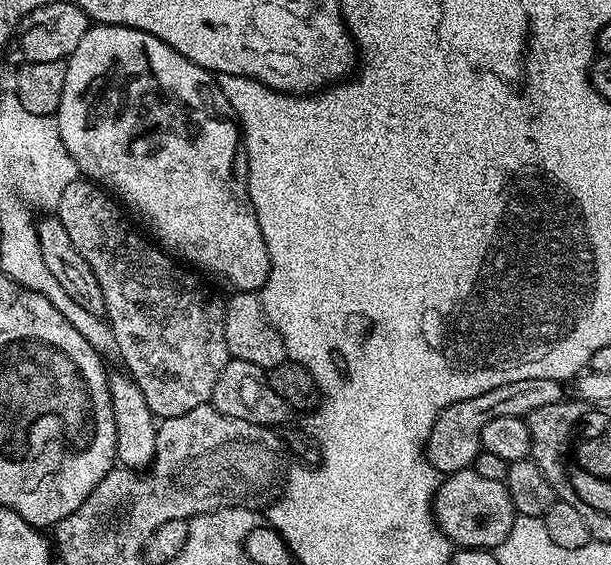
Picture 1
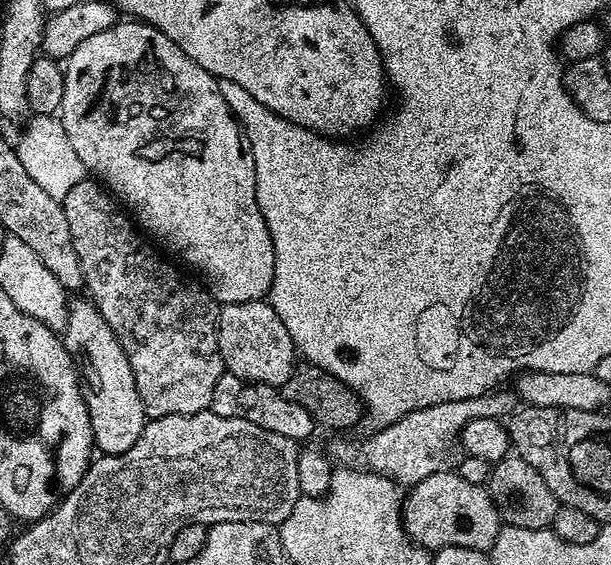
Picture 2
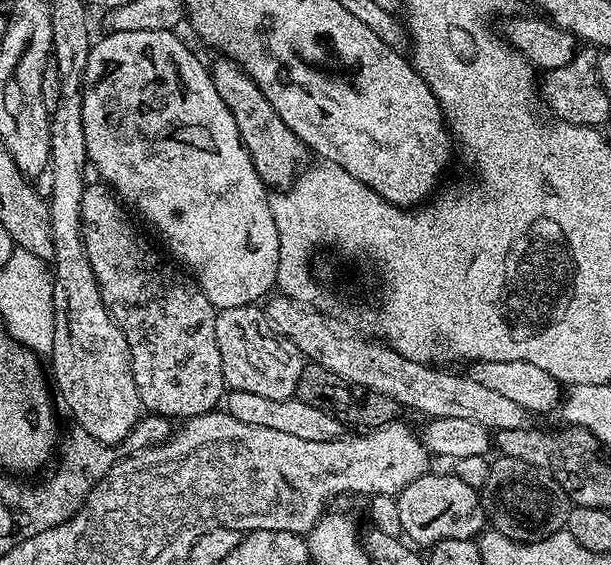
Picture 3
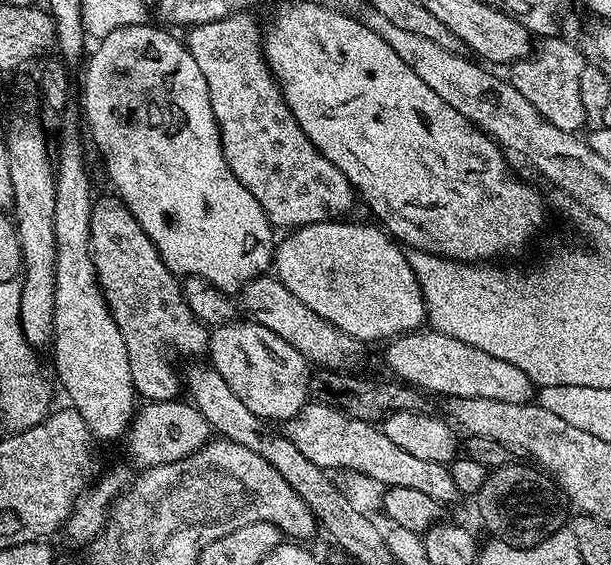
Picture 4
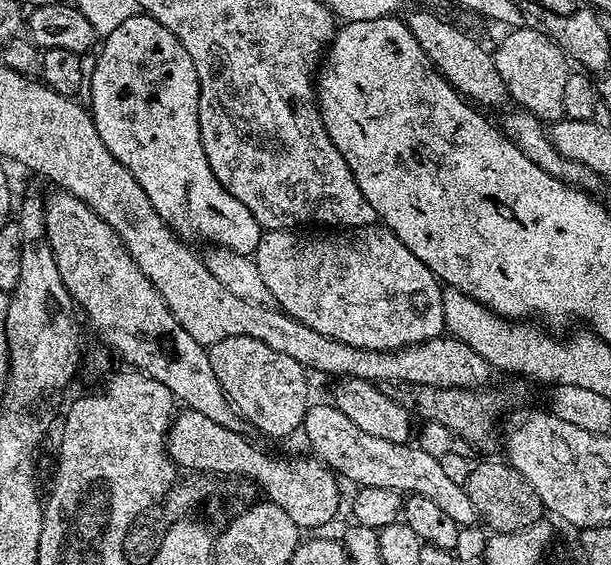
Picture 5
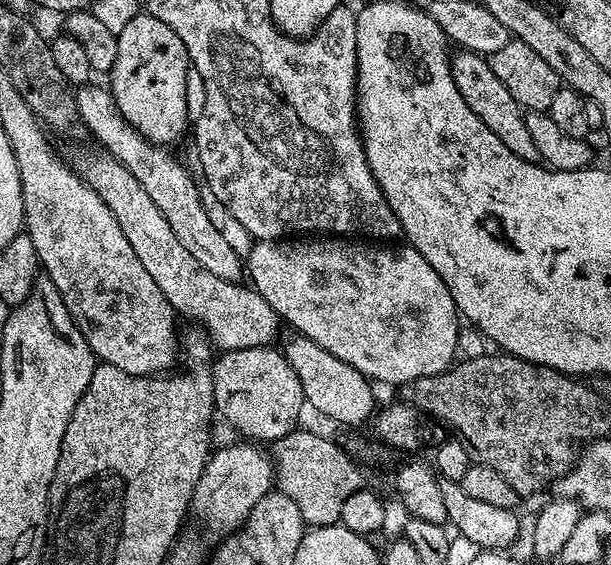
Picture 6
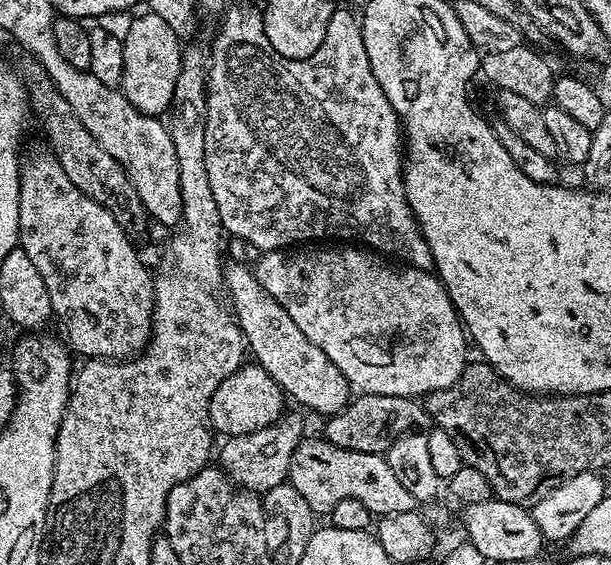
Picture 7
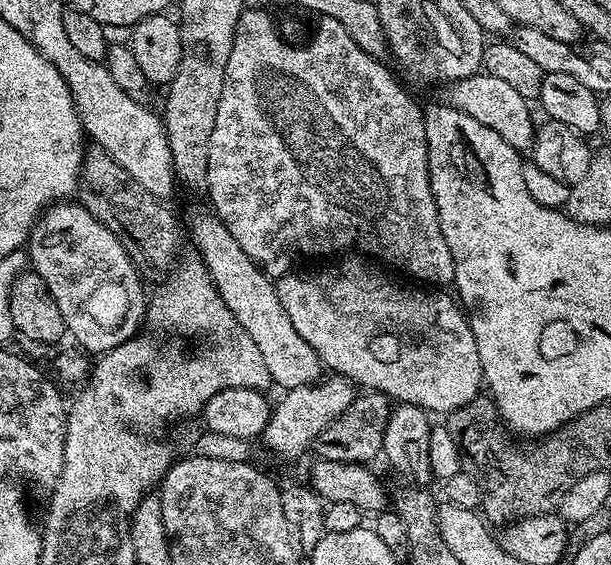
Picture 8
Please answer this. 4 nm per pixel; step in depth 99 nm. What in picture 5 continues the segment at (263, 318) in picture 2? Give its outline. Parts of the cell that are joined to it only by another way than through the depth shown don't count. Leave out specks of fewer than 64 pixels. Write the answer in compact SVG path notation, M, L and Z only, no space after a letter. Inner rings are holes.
M240 336L237 340L223 340L208 348L210 366L214 366L214 374L228 396L228 401L236 407L236 411L244 417L249 425L252 424L264 436L288 436L292 431L299 429L304 423L304 416L308 413L309 373L294 358L281 354L266 346L266 342L258 342L258 338Z

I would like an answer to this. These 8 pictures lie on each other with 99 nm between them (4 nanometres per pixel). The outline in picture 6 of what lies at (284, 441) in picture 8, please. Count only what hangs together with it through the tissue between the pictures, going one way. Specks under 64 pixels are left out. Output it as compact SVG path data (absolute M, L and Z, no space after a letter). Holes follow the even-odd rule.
M240 443L244 444L217 447L208 457L202 478L198 478L198 486L194 486L191 515L196 515L204 523L210 535L220 536L216 538L226 538L235 533L232 531L247 521L250 510L254 510L254 506L258 506L265 494L274 488L274 461L271 455L265 449L263 452L259 443Z

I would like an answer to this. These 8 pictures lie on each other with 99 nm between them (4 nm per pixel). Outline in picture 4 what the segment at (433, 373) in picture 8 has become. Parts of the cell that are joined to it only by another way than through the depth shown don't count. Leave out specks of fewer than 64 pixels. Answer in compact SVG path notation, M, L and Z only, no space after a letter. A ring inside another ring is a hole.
M340 218L323 220L317 224L306 224L303 228L298 228L287 233L288 236L284 241L277 243L274 248L274 275L282 281L286 288L294 294L299 301L304 302L306 306L314 310L326 322L330 322L338 330L344 331L359 342L366 340L384 340L383 342L391 341L397 336L403 336L406 332L417 331L425 323L426 313L424 311L424 295L418 286L418 278L414 274L414 270L408 261L408 252L393 237L389 236L384 231L383 227L372 224L343 224L345 221Z

